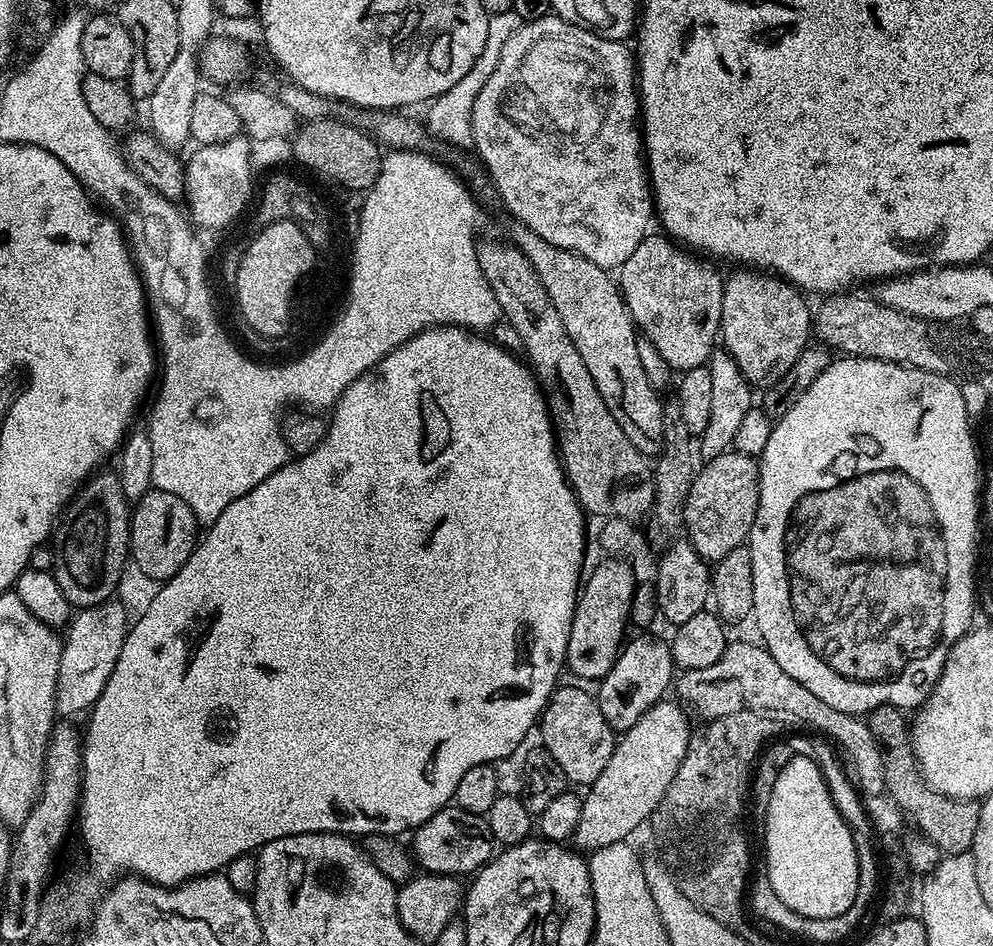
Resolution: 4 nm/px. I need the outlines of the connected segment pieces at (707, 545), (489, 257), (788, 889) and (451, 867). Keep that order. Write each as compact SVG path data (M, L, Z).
M729 450L716 456L713 460L707 461L694 478L689 496L685 500L683 531L686 533L688 543L694 546L694 550L703 560L717 562L725 558L730 550L747 541L759 501L760 465L757 457Z
M488 240L477 243L476 257L478 266L482 266L482 274L486 282L494 290L494 298L498 302L503 319L514 330L518 330L518 338L522 338L522 346L530 365L547 401L552 418L552 427L558 441L558 455L563 463L564 471L572 485L572 490L580 501L585 513L604 517L616 517L629 522L643 521L652 510L655 500L655 482L653 469L646 456L635 448L634 443L623 433L622 426L615 421L614 414L607 409L606 402L598 392L589 370L586 368L578 347L567 333L563 320L550 300L545 286L539 280L534 266L515 245L503 240Z
M793 755L770 790L764 820L766 875L774 894L808 918L846 914L858 894L860 863L854 838L835 809L820 768L810 758Z
M445 806L435 812L425 824L411 833L410 852L415 863L425 873L433 876L467 877L487 864L494 854L494 841L487 819L480 814L470 814L455 806Z

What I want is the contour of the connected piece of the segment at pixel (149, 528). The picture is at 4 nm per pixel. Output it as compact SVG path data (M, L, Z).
M152 488L135 501L130 512L130 560L142 568L150 578L169 580L190 558L198 543L198 518L182 498L166 490Z

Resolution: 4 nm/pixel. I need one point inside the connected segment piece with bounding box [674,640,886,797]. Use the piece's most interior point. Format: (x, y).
(746, 677)

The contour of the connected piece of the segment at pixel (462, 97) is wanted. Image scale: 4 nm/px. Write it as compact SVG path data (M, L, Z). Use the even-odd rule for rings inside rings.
M493 12L488 18L488 37L486 38L486 46L482 50L482 54L478 58L478 62L474 62L474 66L470 66L470 70L466 74L466 78L462 78L462 82L458 82L450 90L446 90L441 96L431 101L428 112L428 122L426 128L429 133L441 136L444 140L449 140L452 144L472 144L471 134L471 110L474 102L478 98L478 94L482 94L482 86L486 86L486 82L490 82L490 74L494 74L494 66L498 66L498 58L502 58L502 46L506 46L506 42L513 34L515 34L521 26L521 18L517 12Z

